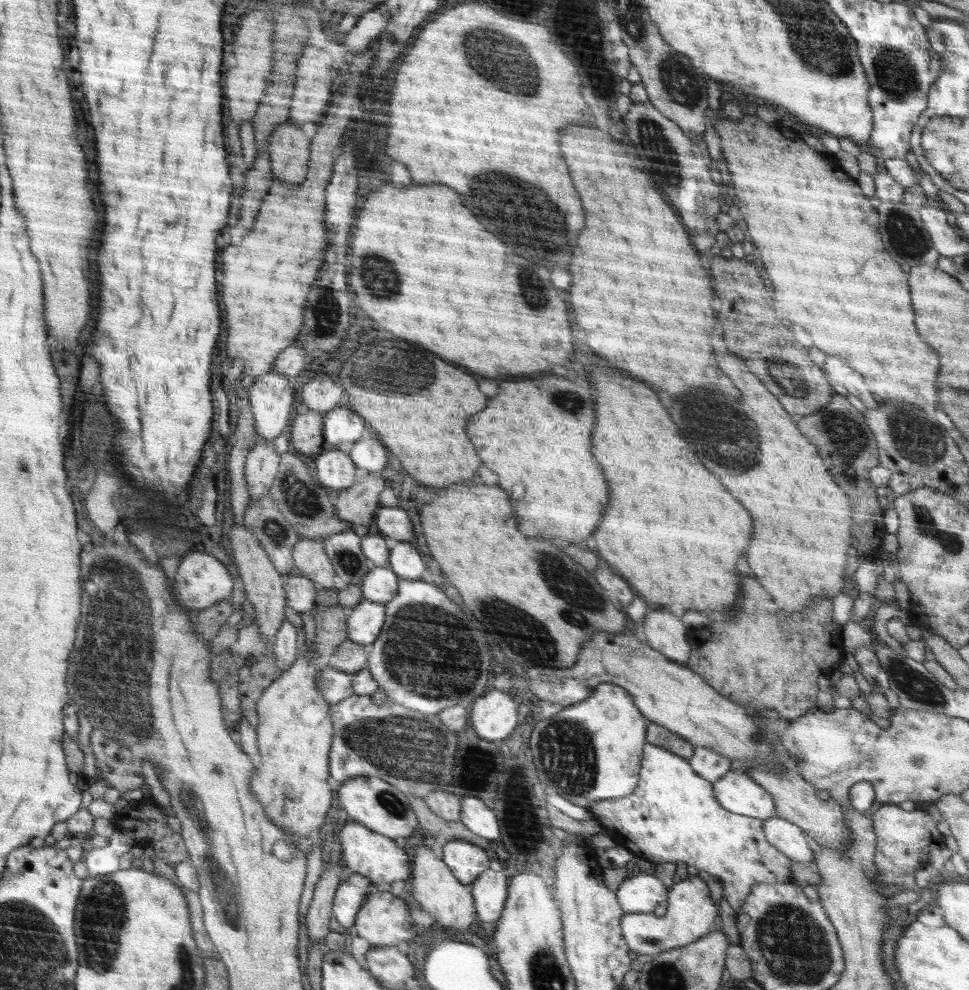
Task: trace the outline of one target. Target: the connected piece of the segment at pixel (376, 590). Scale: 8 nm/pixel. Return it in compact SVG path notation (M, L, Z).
M375 566L359 587L364 599L387 603L396 594L399 580L399 576L396 576L389 566Z

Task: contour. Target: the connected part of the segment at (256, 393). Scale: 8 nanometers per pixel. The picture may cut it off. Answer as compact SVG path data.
M271 370L260 377L256 377L256 382L243 394L247 397L245 405L249 405L254 419L254 430L257 438L261 440L274 440L286 426L290 420L290 408L294 404L294 384L289 382L289 378L285 378L283 374L279 374L277 370Z

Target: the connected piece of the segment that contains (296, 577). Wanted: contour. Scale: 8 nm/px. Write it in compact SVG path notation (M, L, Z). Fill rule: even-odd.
M296 572L291 573L285 586L285 601L294 612L310 612L315 606L317 588L318 586L309 578Z

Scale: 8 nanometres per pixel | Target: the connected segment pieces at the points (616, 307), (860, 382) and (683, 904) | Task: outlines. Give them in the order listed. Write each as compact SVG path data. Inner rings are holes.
M572 124L562 130L562 154L566 154L570 174L574 174L574 186L578 186L582 202L586 202L586 230L582 230L582 238L578 238L578 254L574 254L568 268L572 274L570 308L574 312L574 322L584 330L594 332L588 334L588 344L596 344L600 356L606 356L612 366L618 366L618 370L626 370L628 374L666 390L672 398L694 392L696 388L708 388L724 396L740 398L732 382L720 382L720 374L716 372L716 356L708 340L708 334L716 324L716 316L710 306L714 296L712 280L702 268L698 252L690 244L688 234L678 222L674 210L662 200L660 192L652 186L646 174L632 164L632 158L628 158L624 150L626 148L620 142L594 126Z
M828 356L826 364L824 364L824 370L828 372L830 380L842 384L850 394L854 394L856 398L860 398L864 406L867 408L874 408L876 406L874 396L868 392L868 388L864 384L864 378L862 376L858 378L858 374L846 362L842 362L842 358Z
M698 875L688 876L688 878L677 880L668 889L668 898L666 906L666 914L662 917L653 916L651 913L625 913L621 918L621 930L624 933L625 942L629 949L636 954L641 954L636 950L636 930L638 930L638 920L646 920L640 922L640 926L644 926L644 930L638 930L640 938L652 938L652 946L663 946L662 951L668 949L676 949L686 944L693 944L714 929L714 921L718 920L719 908L716 902L710 897L710 890L704 880Z

